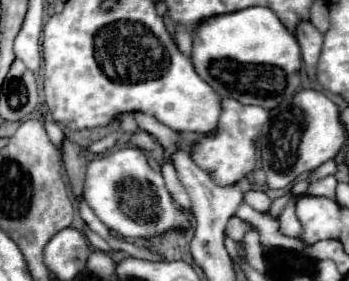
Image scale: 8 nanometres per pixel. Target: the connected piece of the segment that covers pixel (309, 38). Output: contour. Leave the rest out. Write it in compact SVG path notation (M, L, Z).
M300 22L296 28L296 38L298 38L300 50L302 50L306 74L308 74L308 78L314 78L316 62L320 58L320 50L322 50L322 42L324 42L324 34L318 32L310 22Z

